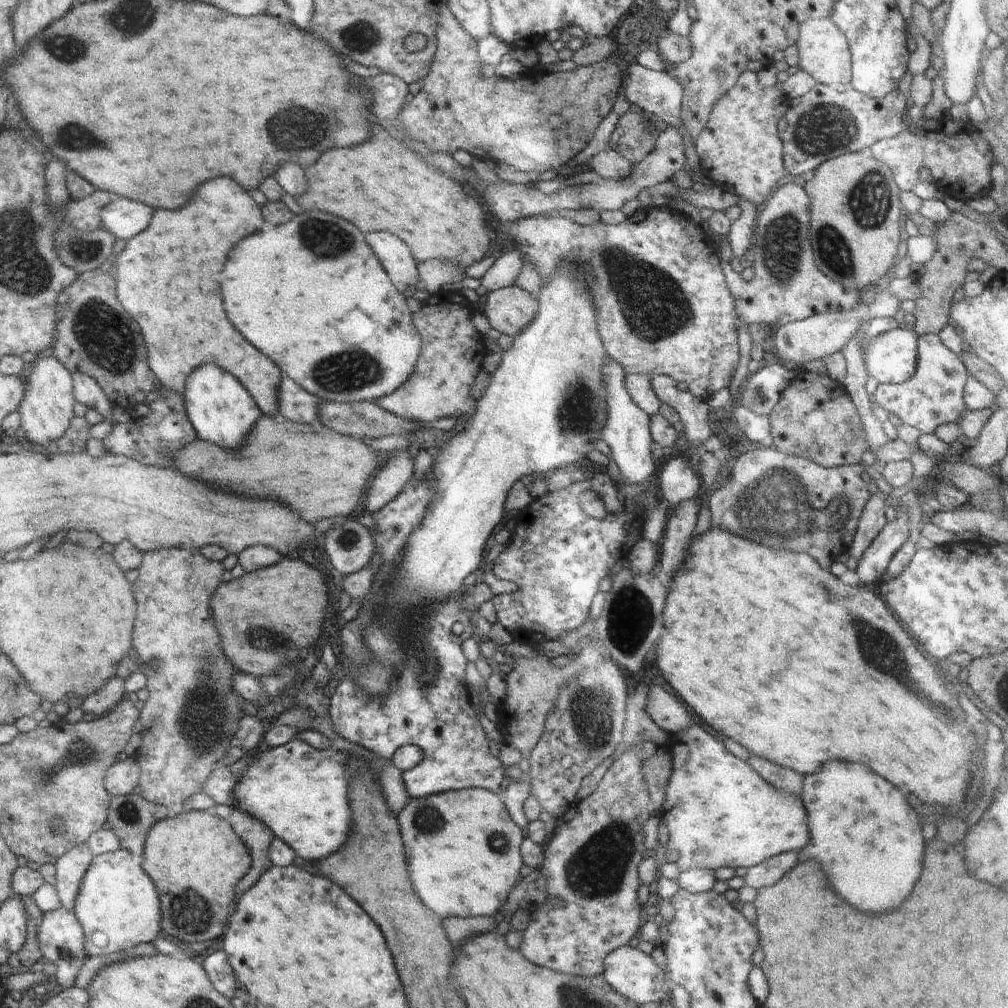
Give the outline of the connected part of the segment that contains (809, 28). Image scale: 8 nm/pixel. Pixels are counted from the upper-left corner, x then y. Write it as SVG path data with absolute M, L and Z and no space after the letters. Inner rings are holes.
M810 18L798 26L798 58L800 68L816 82L850 85L852 80L851 52L847 38L828 18Z

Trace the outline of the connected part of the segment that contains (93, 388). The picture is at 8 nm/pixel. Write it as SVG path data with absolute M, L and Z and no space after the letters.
M74 369L72 373L74 374L74 394L77 397L77 401L80 402L80 404L84 404L88 410L94 410L96 413L100 414L100 416L103 416L104 419L114 423L111 420L112 412L110 412L112 404L107 398L108 394L104 392L104 388L102 388L95 378L90 378L86 373L82 374L82 372L76 372Z

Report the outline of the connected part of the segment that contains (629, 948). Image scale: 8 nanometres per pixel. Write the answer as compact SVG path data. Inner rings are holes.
M635 943L615 948L604 959L604 972L602 978L614 987L614 990L636 1002L636 1004L663 1004L670 998L671 990L675 984L668 978L667 971L654 962L652 955L638 950Z

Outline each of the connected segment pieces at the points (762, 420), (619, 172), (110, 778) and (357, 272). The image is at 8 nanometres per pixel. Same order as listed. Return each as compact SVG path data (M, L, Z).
M737 407L734 410L735 424L740 425L744 436L750 441L758 442L758 448L770 450L775 448L772 436L768 436L771 432L769 417L751 413L748 407Z
M608 147L594 155L589 160L588 167L601 179L622 180L633 172L628 160Z
M126 757L108 770L105 786L111 796L122 796L130 794L140 781L140 764L136 757Z
M302 211L288 222L278 224L278 226L265 222L260 234L252 234L252 238L242 238L242 242L238 242L238 246L234 246L234 250L230 252L230 258L222 269L222 294L224 294L224 308L228 312L228 318L236 326L236 330L254 348L258 348L262 354L266 354L274 364L277 364L277 368L283 374L292 378L308 394L313 394L324 401L375 403L384 396L390 396L412 376L416 362L418 362L418 355L421 353L421 335L414 326L413 313L406 304L408 298L402 296L390 282L386 272L382 270L376 254L366 244L362 232L358 228L354 228L350 222L336 218L332 214L326 214L326 212Z

